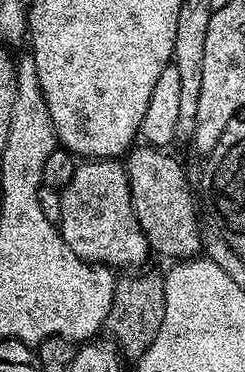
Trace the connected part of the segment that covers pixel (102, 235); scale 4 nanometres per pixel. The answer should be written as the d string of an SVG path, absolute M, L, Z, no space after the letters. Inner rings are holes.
M87 158L76 167L69 186L61 189L61 218L57 222L57 227L64 242L69 246L69 250L73 250L77 258L87 260L91 264L105 264L112 270L135 270L146 265L143 263L146 262L147 256L149 257L147 239L141 230L135 207L131 201L127 169L118 159Z

